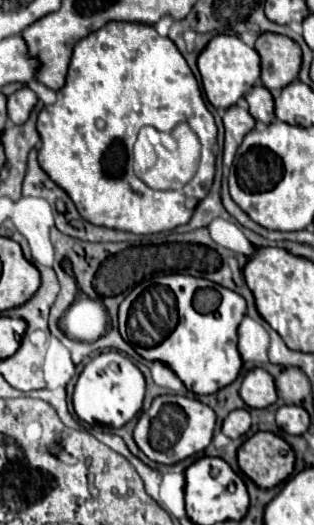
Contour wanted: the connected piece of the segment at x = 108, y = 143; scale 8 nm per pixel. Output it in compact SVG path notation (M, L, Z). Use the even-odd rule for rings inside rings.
M113 21L113 23L105 25L103 29L99 29L97 33L91 33L89 37L81 39L81 41L75 45L75 51L73 51L73 57L71 57L71 65L69 65L69 73L67 73L67 83L65 83L63 89L57 91L57 101L55 101L53 105L41 109L39 119L37 119L37 131L39 131L41 141L43 141L43 147L39 149L39 165L41 165L41 169L45 169L45 173L47 173L49 177L53 177L53 181L55 181L57 185L61 185L61 189L65 189L65 191L69 193L69 197L73 199L77 211L79 211L89 223L93 223L93 225L101 225L101 227L109 227L109 229L119 229L119 231L129 231L129 233L137 233L137 235L151 235L151 233L161 233L161 231L175 229L175 227L179 227L179 225L183 225L183 223L189 221L189 217L193 215L193 209L195 209L197 201L201 201L201 199L209 193L209 189L211 189L213 183L216 156L212 151L212 147L217 143L217 126L215 119L213 115L209 113L209 109L207 109L207 105L205 105L205 101L203 101L203 97L201 97L201 91L199 91L199 85L197 85L195 75L191 73L191 69L189 69L189 65L185 63L183 55L177 51L175 43L173 43L171 39L167 39L167 37L159 37L155 29L149 29L149 25L129 25L129 23L117 23L117 21ZM183 121L191 125L191 129L197 133L197 137L199 137L199 141L201 141L201 145L203 145L199 169L197 169L195 177L193 177L183 189L179 189L179 191L155 191L155 189L149 189L149 187L133 173L133 143L137 141L139 131L145 127L145 125L151 125L151 127L159 129L160 132L171 133L172 137L177 141L177 137L173 135L173 131L175 131L175 125L177 125L177 123L183 123Z

